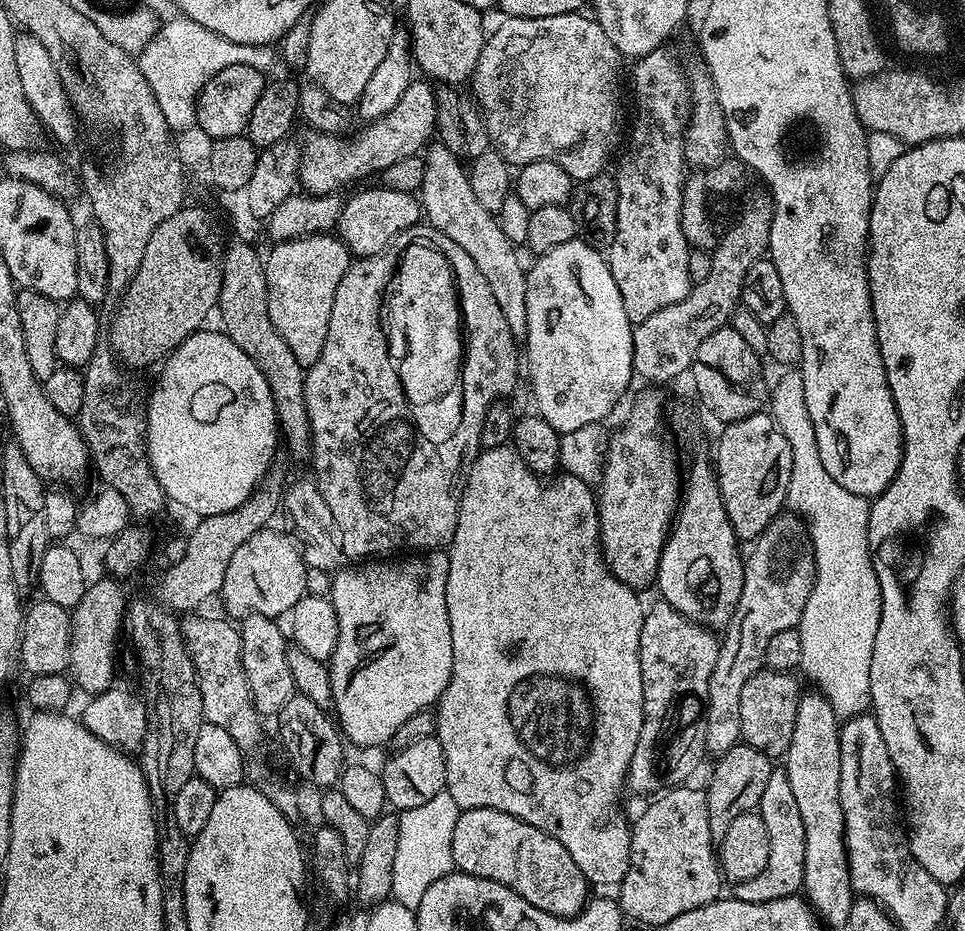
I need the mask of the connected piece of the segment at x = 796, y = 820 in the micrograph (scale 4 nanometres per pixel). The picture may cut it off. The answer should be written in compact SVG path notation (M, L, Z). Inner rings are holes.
M774 770L766 782L766 790L762 790L762 798L758 805L762 822L766 822L766 834L770 834L770 859L766 862L766 870L746 882L735 885L735 899L742 902L774 902L774 898L786 898L797 895L804 886L804 867L806 866L806 826L802 826L802 813L798 810L798 802L794 798L790 778L783 770Z

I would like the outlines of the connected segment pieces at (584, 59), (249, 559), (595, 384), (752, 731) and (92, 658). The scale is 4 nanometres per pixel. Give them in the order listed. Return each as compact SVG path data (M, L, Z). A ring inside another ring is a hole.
M579 11L554 14L550 18L510 16L501 19L501 24L493 32L491 29L490 35L485 39L484 49L478 58L478 66L472 73L470 87L476 91L474 100L480 113L484 116L491 147L502 159L508 161L509 165L523 166L539 160L554 162L558 166L562 166L562 170L566 170L569 178L579 182L601 175L605 171L604 163L607 162L608 155L612 151L614 151L613 153L617 151L616 143L620 140L620 63L622 63L622 57L614 46L614 42L610 42L610 38L606 38L606 30L602 30L600 23L591 15L584 15L583 11Z
M265 530L246 538L246 542L234 550L230 566L226 566L226 578L220 587L218 600L224 603L229 613L224 612L229 617L262 614L280 618L283 612L284 615L291 613L292 607L306 595L308 568L297 541L291 535L283 536L280 532L272 531Z
M574 239L562 242L562 246L554 246L554 250L539 253L535 257L532 268L526 272L526 341L528 340L528 376L536 380L532 384L532 392L536 395L535 411L558 433L579 430L582 426L600 424L612 412L612 407L624 396L628 383L634 380L632 370L632 329L633 325L626 318L626 306L622 306L622 294L618 294L618 285L614 283L614 274L610 274L607 259L602 255L601 249L594 248L585 240Z
M764 668L755 672L750 682L742 686L742 702L738 705L738 714L743 743L754 746L754 750L762 750L762 754L770 758L783 757L790 746L802 695L802 687L800 688L796 678L791 672L776 672L772 668Z
M104 578L97 584L89 583L82 600L71 609L72 641L68 672L77 689L87 694L106 692L113 687L116 676L116 643L120 640L120 627L126 624L126 599L120 589L121 581L116 578Z

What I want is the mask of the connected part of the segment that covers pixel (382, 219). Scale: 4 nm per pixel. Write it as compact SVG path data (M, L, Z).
M383 186L364 188L343 201L338 223L338 235L352 253L353 257L373 256L390 244L400 232L415 228L421 223L422 209L420 201L411 192L390 190Z

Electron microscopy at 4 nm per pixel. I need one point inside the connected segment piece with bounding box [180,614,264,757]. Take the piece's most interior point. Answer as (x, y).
(214, 644)

